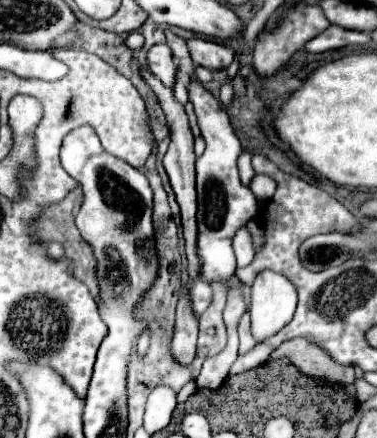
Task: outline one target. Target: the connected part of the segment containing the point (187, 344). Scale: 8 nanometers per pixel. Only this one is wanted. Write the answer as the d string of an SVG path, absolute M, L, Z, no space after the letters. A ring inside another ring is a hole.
M187 289L179 295L177 305L177 319L175 319L175 335L171 341L171 355L179 365L191 365L195 359L195 345L197 345L197 319L193 317L187 301Z

